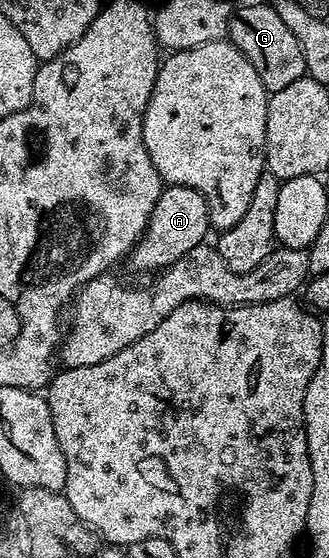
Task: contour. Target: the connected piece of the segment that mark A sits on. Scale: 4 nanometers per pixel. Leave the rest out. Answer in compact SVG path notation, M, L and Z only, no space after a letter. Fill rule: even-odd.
M166 184L159 195L159 203L155 203L155 211L149 216L144 237L129 253L127 265L137 273L156 274L183 259L191 247L202 244L208 238L205 237L208 233L211 233L211 226L203 195L191 187Z

